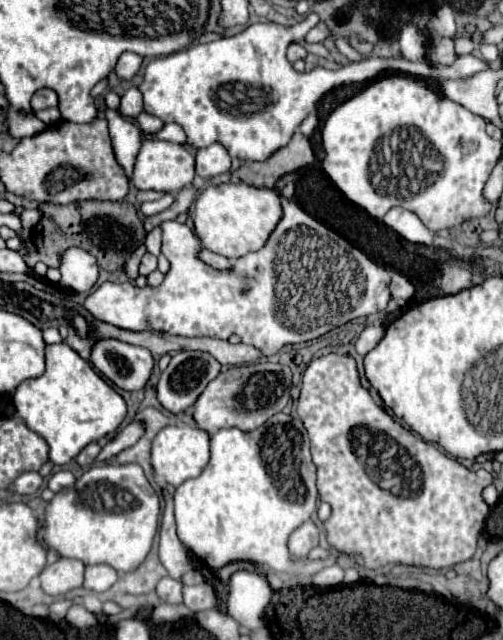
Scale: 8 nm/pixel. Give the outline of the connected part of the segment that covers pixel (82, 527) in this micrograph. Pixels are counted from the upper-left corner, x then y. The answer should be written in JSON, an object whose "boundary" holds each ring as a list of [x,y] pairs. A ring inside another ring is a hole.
{"boundary":[[[138,464],[92,466],[74,486],[64,488],[46,504],[36,538],[46,550],[54,550],[62,558],[82,560],[86,564],[84,588],[90,592],[106,592],[118,578],[116,570],[134,572],[144,562],[158,530],[158,516],[158,494]]]}

